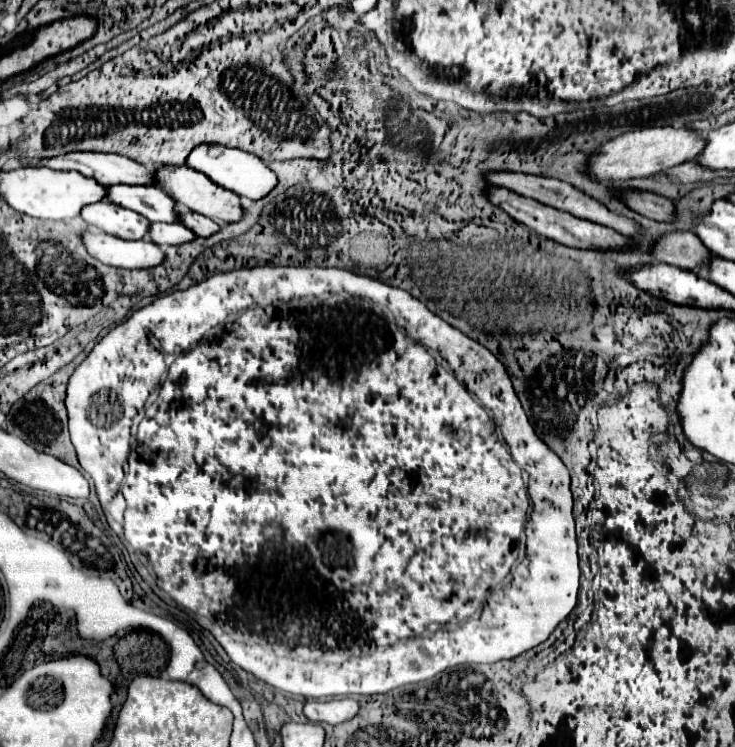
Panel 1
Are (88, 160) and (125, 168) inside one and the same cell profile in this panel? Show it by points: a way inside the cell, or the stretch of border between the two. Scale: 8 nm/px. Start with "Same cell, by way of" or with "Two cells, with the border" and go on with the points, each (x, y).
Same cell, by way of (107, 168)

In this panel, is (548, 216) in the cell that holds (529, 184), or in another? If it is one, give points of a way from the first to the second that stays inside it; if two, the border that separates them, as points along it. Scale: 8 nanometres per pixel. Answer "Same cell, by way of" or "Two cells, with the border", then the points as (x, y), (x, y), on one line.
Two cells, with the border (488, 185), (493, 184), (510, 189), (519, 195), (533, 198), (535, 201), (553, 206), (555, 209), (571, 213), (575, 217), (610, 227), (626, 236)

